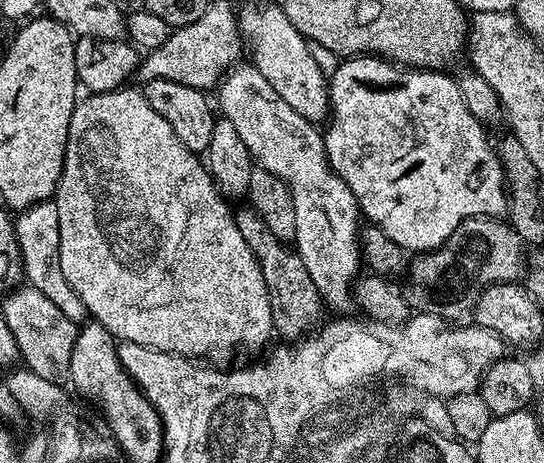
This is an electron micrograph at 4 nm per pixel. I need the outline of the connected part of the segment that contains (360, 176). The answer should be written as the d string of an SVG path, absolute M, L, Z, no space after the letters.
M357 55L345 58L330 79L328 89L330 118L326 123L328 131L323 132L328 164L331 165L338 177L342 177L342 181L346 181L346 185L354 193L361 216L371 226L382 229L382 233L386 233L386 237L390 237L390 241L398 244L400 250L405 253L437 251L451 237L454 229L458 229L458 225L462 225L466 220L474 219L478 215L500 217L508 209L504 170L499 157L496 155L495 146L491 142L488 144L488 135L484 132L487 130L472 116L470 109L466 109L466 105L460 96L460 87L455 78L451 74L449 76L443 75L444 73L440 69L401 67L399 63L389 63L387 59L382 59L379 55Z

